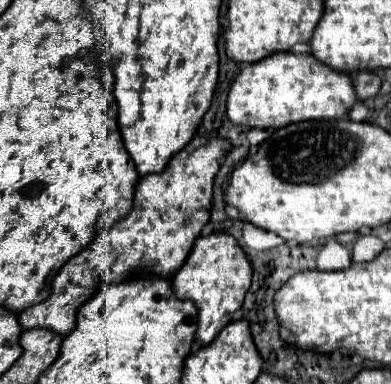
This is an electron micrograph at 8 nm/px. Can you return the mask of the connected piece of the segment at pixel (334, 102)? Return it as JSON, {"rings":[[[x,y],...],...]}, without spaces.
{"rings":[[[278,52],[272,54],[260,62],[248,64],[242,68],[242,72],[236,76],[236,80],[230,86],[228,100],[226,100],[226,116],[232,120],[232,124],[248,126],[248,128],[282,128],[294,122],[304,120],[338,120],[346,118],[350,106],[356,102],[352,78],[348,74],[336,72],[310,54],[292,54],[292,52]]]}

